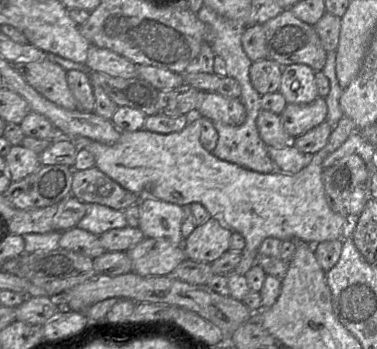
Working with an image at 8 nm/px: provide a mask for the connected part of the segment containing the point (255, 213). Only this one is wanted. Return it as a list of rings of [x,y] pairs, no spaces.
[[[194,113],[181,131],[169,134],[143,128],[121,131],[120,138],[112,145],[88,138],[72,140],[77,142],[78,148],[83,147],[93,154],[95,166],[100,171],[140,198],[150,196],[182,207],[200,203],[211,217],[240,233],[246,244],[241,261],[233,271],[235,274],[245,276],[256,264],[260,245],[267,237],[280,241],[300,239],[312,245],[345,237],[352,220],[334,212],[328,205],[322,182],[322,163],[356,131],[352,119],[343,115],[333,127],[327,144],[309,157],[309,164],[293,174],[279,170],[259,173],[217,158],[200,142],[201,118],[199,113]]]

